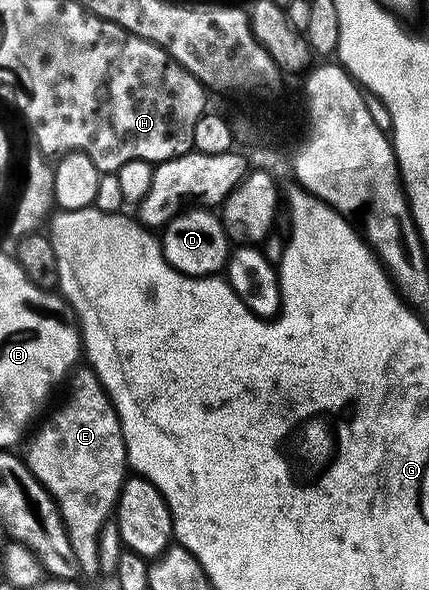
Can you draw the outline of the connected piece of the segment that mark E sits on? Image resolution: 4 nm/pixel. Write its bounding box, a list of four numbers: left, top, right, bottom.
[25,369,129,572]

